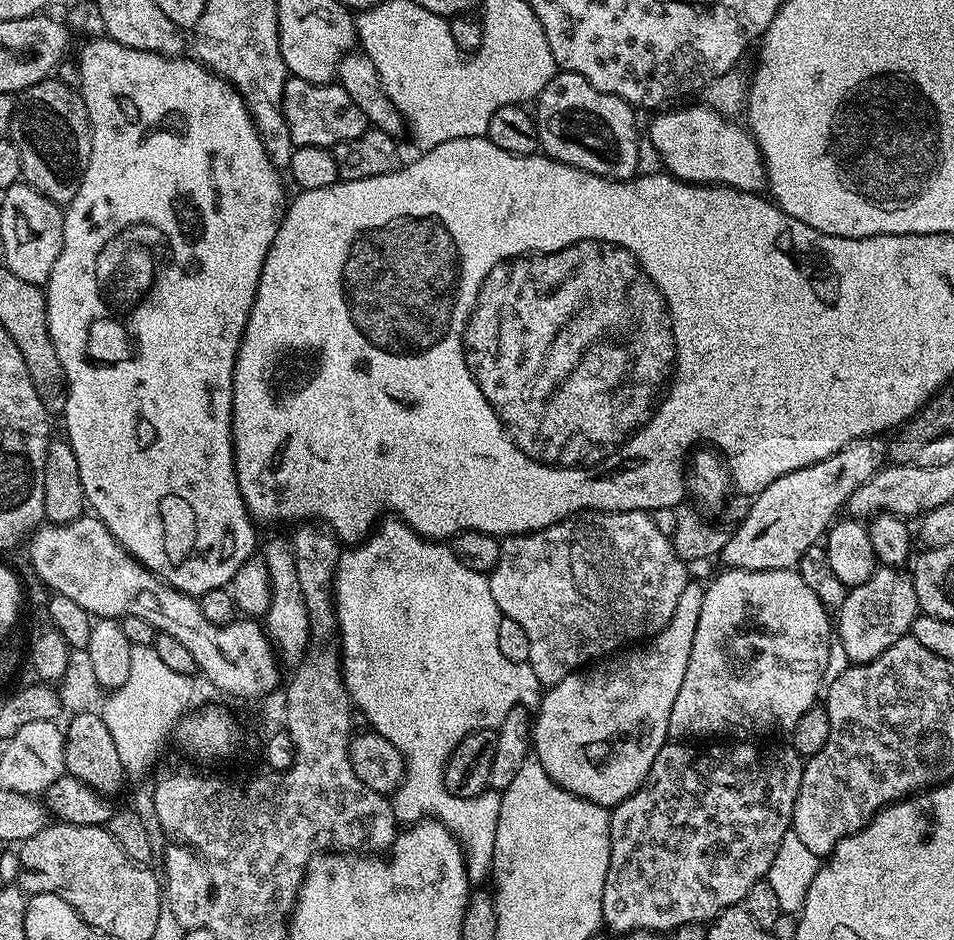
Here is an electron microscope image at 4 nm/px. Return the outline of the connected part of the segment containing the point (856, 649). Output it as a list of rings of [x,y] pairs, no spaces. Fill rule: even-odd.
[[[880,566],[868,581],[849,591],[846,602],[842,602],[838,610],[840,621],[835,621],[834,632],[849,661],[865,664],[890,650],[894,642],[909,635],[919,615],[920,603],[911,575],[904,570]]]

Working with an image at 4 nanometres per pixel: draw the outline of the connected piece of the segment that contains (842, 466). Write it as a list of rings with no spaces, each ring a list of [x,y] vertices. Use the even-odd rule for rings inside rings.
[[[874,435],[865,436],[863,440],[851,440],[848,447],[822,462],[799,468],[790,474],[782,474],[782,478],[770,482],[770,486],[766,486],[766,490],[755,493],[750,506],[750,514],[746,514],[742,523],[735,525],[726,546],[720,551],[719,559],[725,560],[728,563],[725,565],[729,569],[742,572],[795,569],[799,565],[802,554],[806,554],[806,550],[810,550],[812,544],[821,543],[822,537],[847,505],[850,494],[854,494],[854,490],[858,490],[858,486],[865,484],[873,474],[885,467],[885,464],[885,441],[879,435]]]

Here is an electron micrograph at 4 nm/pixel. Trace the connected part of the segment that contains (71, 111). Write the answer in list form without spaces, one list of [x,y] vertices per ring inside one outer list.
[[[39,80],[29,83],[28,87],[16,96],[10,138],[18,146],[18,154],[22,154],[23,183],[50,198],[50,202],[67,206],[78,194],[78,186],[82,186],[84,171],[90,162],[92,127],[83,95],[73,85],[72,89],[60,80]]]

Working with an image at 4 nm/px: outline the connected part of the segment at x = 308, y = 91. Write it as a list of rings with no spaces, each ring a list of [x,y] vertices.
[[[289,75],[282,90],[282,110],[286,114],[290,138],[297,148],[322,146],[331,149],[338,142],[346,142],[346,138],[358,138],[358,134],[370,127],[366,114],[358,110],[350,94],[346,94],[346,90],[342,90],[336,82],[311,84],[302,78]]]

